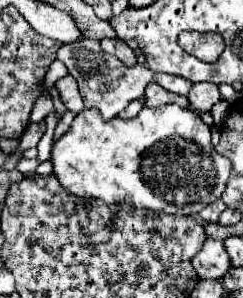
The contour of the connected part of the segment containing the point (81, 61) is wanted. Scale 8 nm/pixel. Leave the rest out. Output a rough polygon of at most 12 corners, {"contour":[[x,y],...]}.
{"contour":[[96,40],[58,50],[86,108],[114,118],[154,72],[126,68]]}

